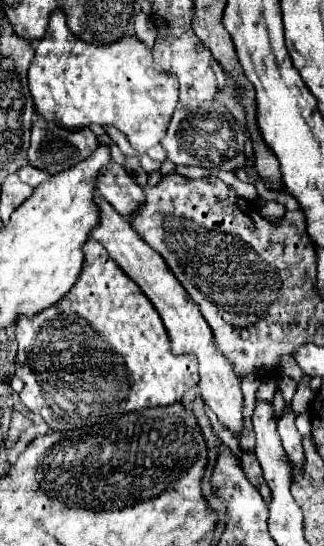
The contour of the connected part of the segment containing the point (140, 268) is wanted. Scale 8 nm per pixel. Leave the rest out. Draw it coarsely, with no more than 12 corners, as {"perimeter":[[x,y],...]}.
{"perimeter":[[102,197],[90,235],[146,293],[200,395],[242,439],[244,395],[180,281]]}

